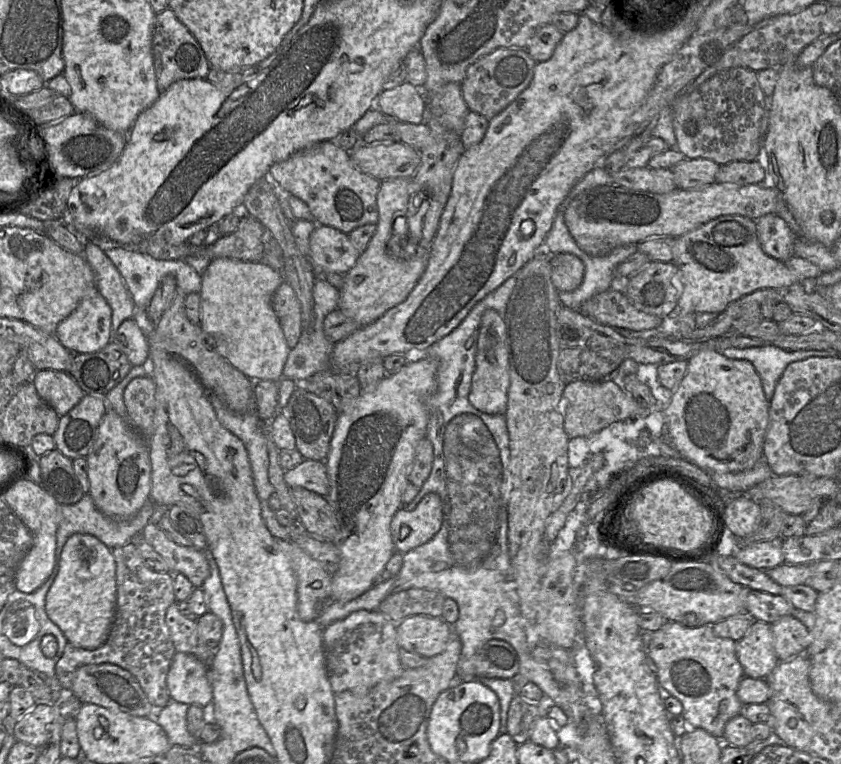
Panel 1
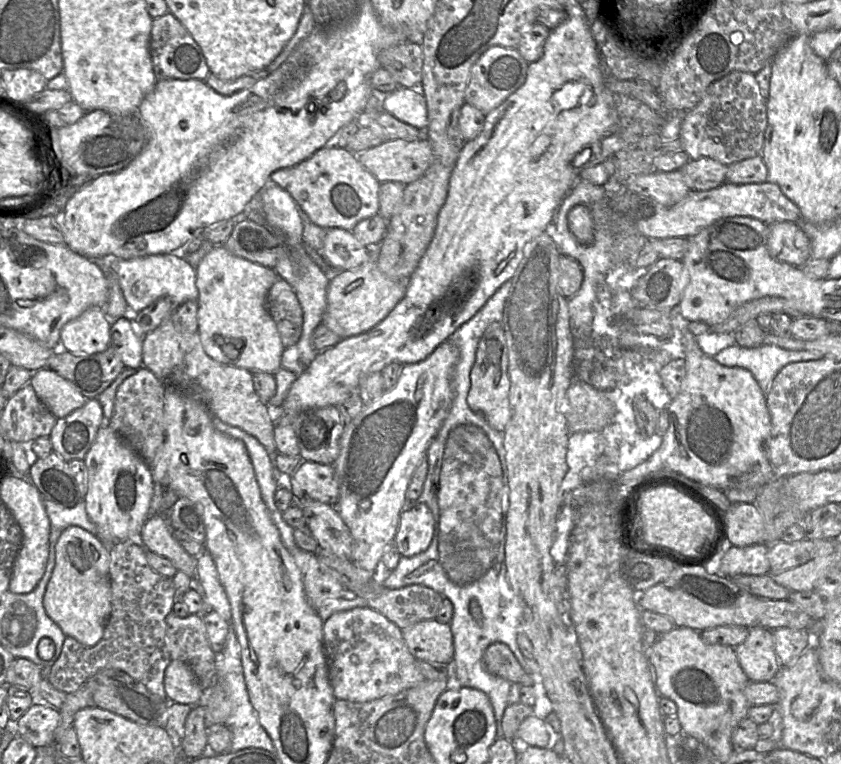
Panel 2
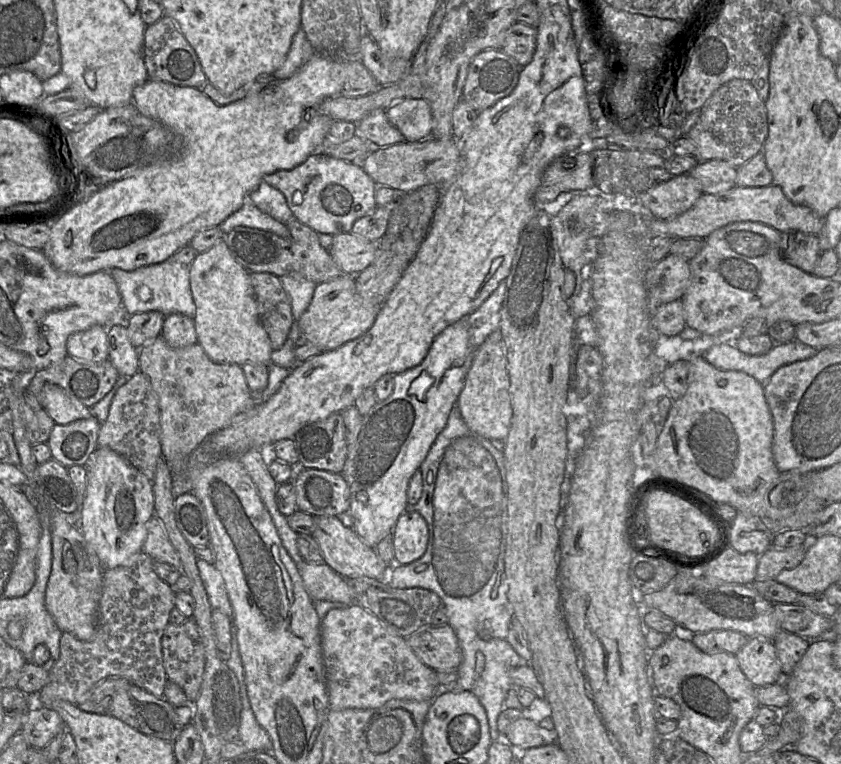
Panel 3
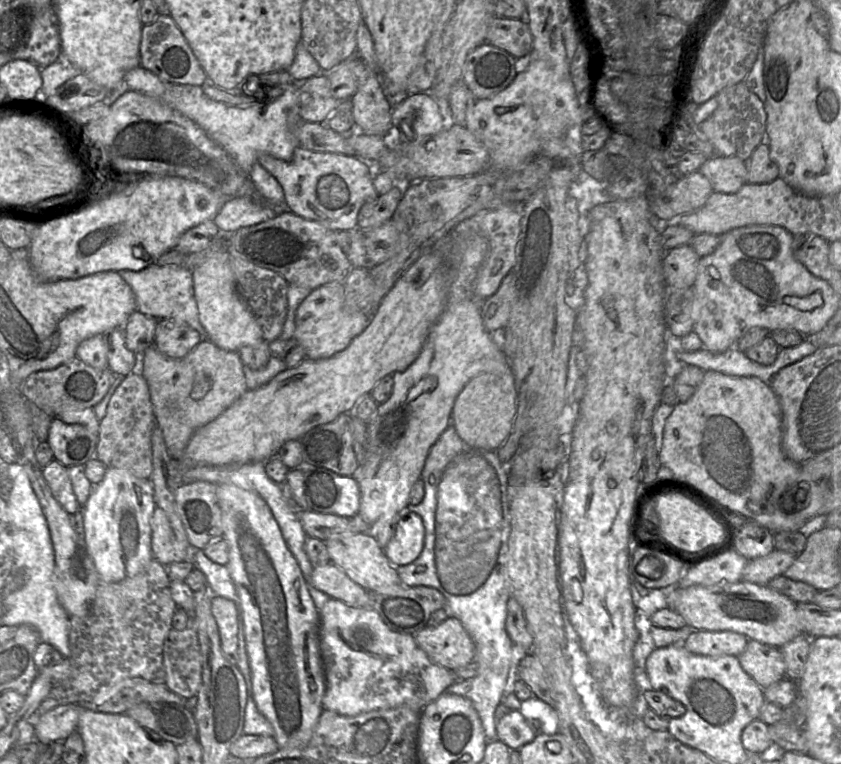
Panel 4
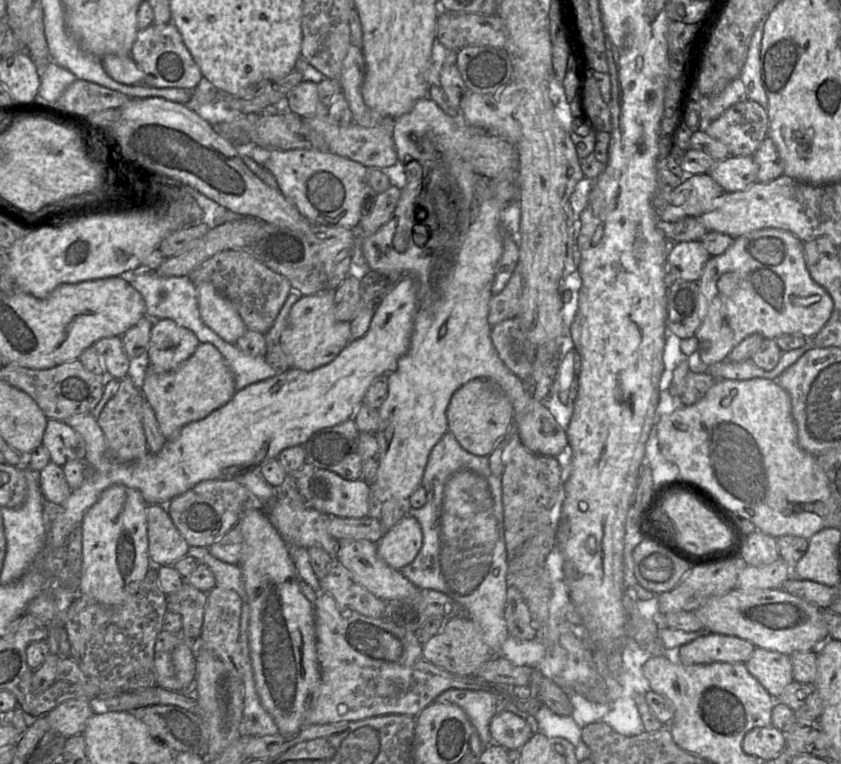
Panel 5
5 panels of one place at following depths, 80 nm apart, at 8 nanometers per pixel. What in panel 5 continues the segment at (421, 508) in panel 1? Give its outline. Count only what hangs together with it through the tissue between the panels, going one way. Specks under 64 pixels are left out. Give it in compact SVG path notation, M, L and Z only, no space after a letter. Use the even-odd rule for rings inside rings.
M405 515L376 543L379 556L392 568L400 570L410 564L422 546L419 522Z

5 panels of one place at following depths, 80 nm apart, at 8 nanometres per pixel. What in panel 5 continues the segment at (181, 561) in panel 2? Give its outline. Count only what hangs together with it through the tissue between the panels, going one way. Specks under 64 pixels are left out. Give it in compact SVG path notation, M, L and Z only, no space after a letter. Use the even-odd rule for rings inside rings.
M161 505L147 506L149 558L152 568L170 566L187 556L188 544Z

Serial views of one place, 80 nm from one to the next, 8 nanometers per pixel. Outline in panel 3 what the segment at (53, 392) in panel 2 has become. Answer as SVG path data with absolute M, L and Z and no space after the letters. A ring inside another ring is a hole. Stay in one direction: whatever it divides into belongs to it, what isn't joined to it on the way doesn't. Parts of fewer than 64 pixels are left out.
M46 383L36 397L55 423L69 424L92 416L91 407L72 398L56 384Z

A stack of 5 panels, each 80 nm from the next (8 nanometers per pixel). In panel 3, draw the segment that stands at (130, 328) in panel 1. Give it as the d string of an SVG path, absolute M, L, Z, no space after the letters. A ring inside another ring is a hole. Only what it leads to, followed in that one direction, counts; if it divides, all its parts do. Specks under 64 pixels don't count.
M114 324L107 327L108 359L119 375L133 376L139 370L139 349L128 338L127 328Z

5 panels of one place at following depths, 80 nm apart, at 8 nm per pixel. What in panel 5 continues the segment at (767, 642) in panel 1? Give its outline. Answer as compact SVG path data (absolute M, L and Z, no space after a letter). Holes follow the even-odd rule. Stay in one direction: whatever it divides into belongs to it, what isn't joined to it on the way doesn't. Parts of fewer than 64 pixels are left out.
M755 647L745 665L749 673L776 701L783 690L794 681L790 656L776 651Z

